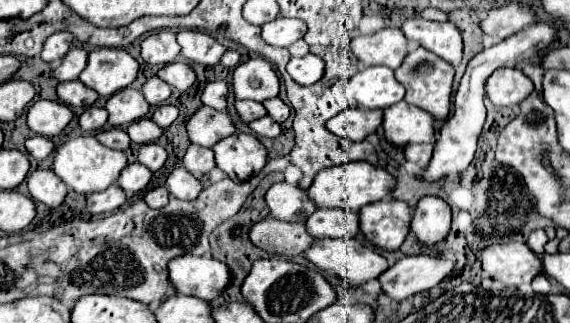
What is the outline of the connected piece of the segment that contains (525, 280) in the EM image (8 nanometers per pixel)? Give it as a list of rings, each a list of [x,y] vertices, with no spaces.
[[[523,242],[493,244],[481,250],[481,266],[493,278],[505,286],[531,284],[541,272],[541,262],[533,250]]]

